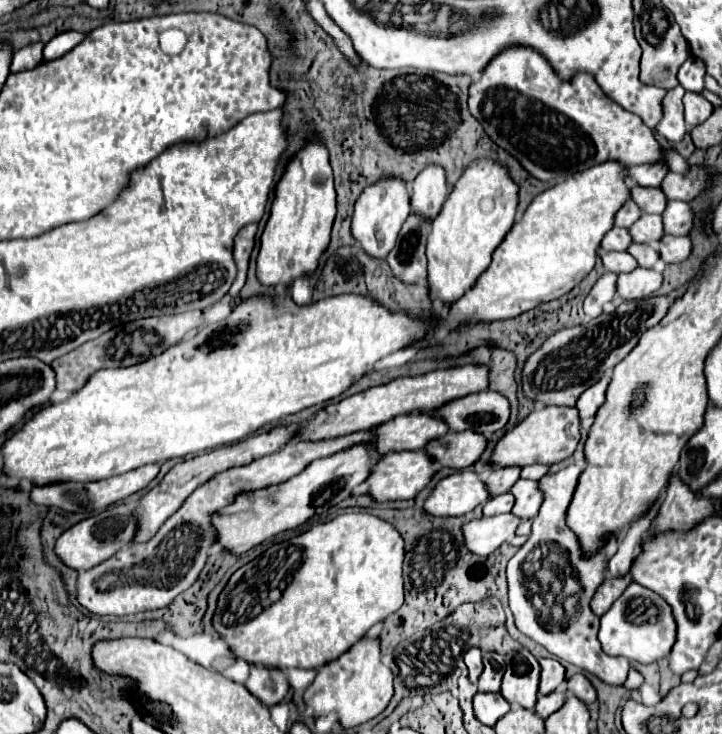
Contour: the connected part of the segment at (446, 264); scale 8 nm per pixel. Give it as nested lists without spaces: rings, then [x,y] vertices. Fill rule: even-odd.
[[[479,158],[465,168],[465,174],[457,180],[451,194],[447,196],[439,216],[433,220],[433,230],[427,238],[427,260],[429,260],[429,284],[437,290],[437,296],[451,304],[461,294],[465,294],[477,280],[477,276],[491,264],[493,250],[501,244],[505,234],[515,222],[515,212],[519,204],[519,186],[509,178],[509,170],[491,158]]]

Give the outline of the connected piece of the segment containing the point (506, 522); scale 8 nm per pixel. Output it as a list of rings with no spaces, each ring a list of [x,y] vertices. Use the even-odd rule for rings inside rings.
[[[511,512],[493,516],[493,518],[483,516],[479,520],[471,520],[469,524],[463,526],[467,548],[473,554],[487,556],[495,552],[501,544],[511,542],[519,524],[521,524],[521,518],[517,518]]]

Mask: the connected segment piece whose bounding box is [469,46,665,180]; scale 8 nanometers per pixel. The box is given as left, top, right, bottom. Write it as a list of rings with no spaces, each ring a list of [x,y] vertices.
[[[513,46],[495,56],[483,70],[481,78],[469,88],[469,110],[481,122],[489,138],[513,154],[521,166],[539,180],[561,178],[611,160],[627,168],[637,164],[665,164],[663,146],[641,118],[623,110],[611,98],[605,98],[603,90],[589,74],[577,74],[571,82],[559,80],[547,60],[531,48]]]

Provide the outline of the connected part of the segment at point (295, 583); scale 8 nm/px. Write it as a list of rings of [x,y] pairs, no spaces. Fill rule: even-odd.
[[[341,514],[341,516],[333,518],[331,522],[317,524],[311,530],[307,530],[291,540],[285,540],[281,544],[273,544],[261,556],[257,556],[255,560],[251,560],[249,564],[239,568],[229,578],[225,590],[219,596],[217,612],[213,616],[215,630],[221,634],[221,638],[227,640],[229,648],[237,656],[241,656],[243,660],[247,660],[251,664],[263,664],[263,666],[271,666],[271,668],[319,668],[319,666],[339,658],[357,640],[361,640],[373,624],[385,620],[389,614],[393,614],[395,610],[401,608],[403,598],[405,598],[405,592],[403,592],[403,560],[405,560],[405,556],[403,554],[405,554],[405,540],[401,538],[401,534],[397,534],[393,524],[383,522],[381,518],[373,518],[369,514]]]

